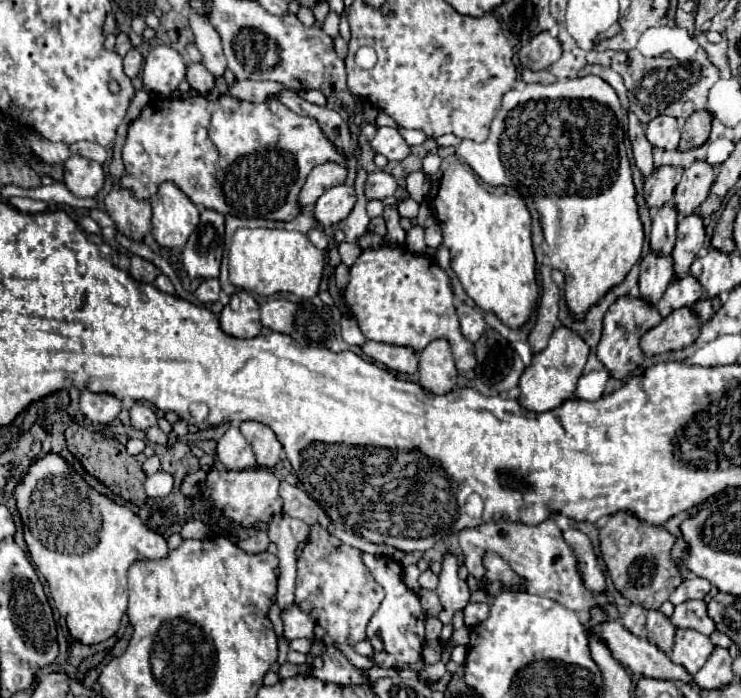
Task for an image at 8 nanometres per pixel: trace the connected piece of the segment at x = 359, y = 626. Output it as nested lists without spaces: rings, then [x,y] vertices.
[[[315,524],[311,528],[309,544],[297,560],[297,606],[307,612],[315,624],[323,626],[333,640],[355,646],[359,640],[367,638],[365,628],[377,610],[377,604],[381,604],[381,596],[383,588],[377,586],[365,564],[361,564],[361,550],[343,544],[339,538]]]

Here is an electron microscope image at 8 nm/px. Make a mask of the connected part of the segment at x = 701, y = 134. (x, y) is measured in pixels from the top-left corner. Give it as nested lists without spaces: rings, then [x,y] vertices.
[[[707,110],[693,112],[693,114],[685,120],[685,124],[683,124],[683,128],[681,128],[679,150],[691,150],[691,148],[697,148],[697,146],[705,144],[707,138],[709,138],[711,122],[713,122],[713,116],[711,116]]]

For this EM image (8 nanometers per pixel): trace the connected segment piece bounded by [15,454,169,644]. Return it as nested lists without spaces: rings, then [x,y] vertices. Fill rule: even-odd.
[[[45,454],[15,488],[17,508],[23,520],[23,534],[37,570],[45,576],[57,610],[67,620],[73,638],[83,644],[99,644],[111,638],[127,612],[127,570],[139,560],[157,560],[169,554],[163,536],[149,530],[127,506],[111,502],[95,492],[59,454]]]

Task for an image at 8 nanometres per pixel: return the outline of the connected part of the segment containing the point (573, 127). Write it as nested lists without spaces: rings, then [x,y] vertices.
[[[581,76],[581,78],[567,78],[567,80],[557,80],[555,84],[543,86],[543,84],[525,84],[523,88],[513,88],[503,96],[503,104],[497,112],[497,116],[491,122],[491,130],[489,130],[489,138],[481,144],[473,142],[473,140],[463,140],[457,146],[457,156],[467,162],[473,172],[489,186],[511,186],[515,188],[521,196],[527,196],[533,200],[539,216],[541,216],[541,226],[543,226],[543,238],[549,246],[549,264],[551,268],[557,268],[565,274],[565,298],[567,298],[567,306],[569,312],[573,314],[573,318],[583,318],[585,312],[595,306],[613,286],[621,284],[623,278],[627,276],[627,272],[633,268],[633,264],[639,262],[641,252],[643,252],[643,242],[645,242],[645,234],[643,234],[643,224],[639,218],[639,206],[635,200],[635,184],[633,184],[633,172],[631,172],[631,162],[627,156],[627,148],[623,142],[623,110],[617,98],[617,92],[599,76]]]

